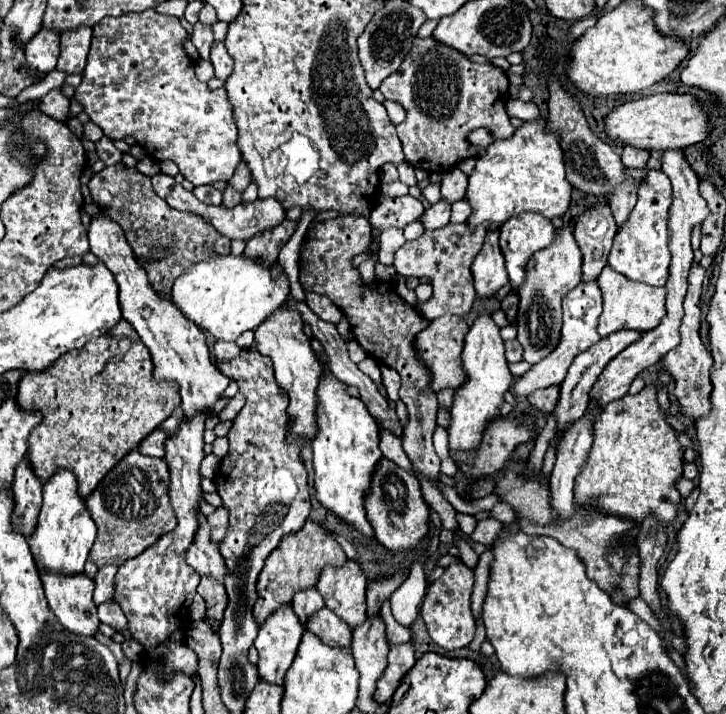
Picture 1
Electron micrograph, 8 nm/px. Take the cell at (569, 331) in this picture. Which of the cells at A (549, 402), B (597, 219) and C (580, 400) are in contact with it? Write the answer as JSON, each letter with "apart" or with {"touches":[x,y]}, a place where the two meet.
{"A":{"touches":[542,388]},"B":{"touches":[589,280]},"C":{"touches":[575,357]}}

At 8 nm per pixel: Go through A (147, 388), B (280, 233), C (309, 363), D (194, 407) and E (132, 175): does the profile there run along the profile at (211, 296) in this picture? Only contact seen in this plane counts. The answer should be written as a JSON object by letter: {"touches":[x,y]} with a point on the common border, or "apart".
{"A":"apart","B":{"touches":[257,259]},"C":{"touches":[268,316]},"D":{"touches":[186,316]},"E":{"touches":[194,264]}}

